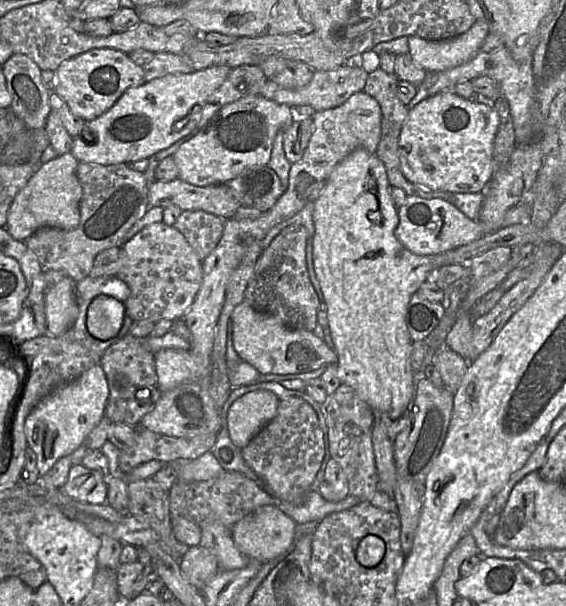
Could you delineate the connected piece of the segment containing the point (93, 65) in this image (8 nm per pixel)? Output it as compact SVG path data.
M96 48L66 60L55 70L54 92L66 102L74 115L90 121L111 108L128 88L145 82L143 67L135 64L128 54L111 48Z

